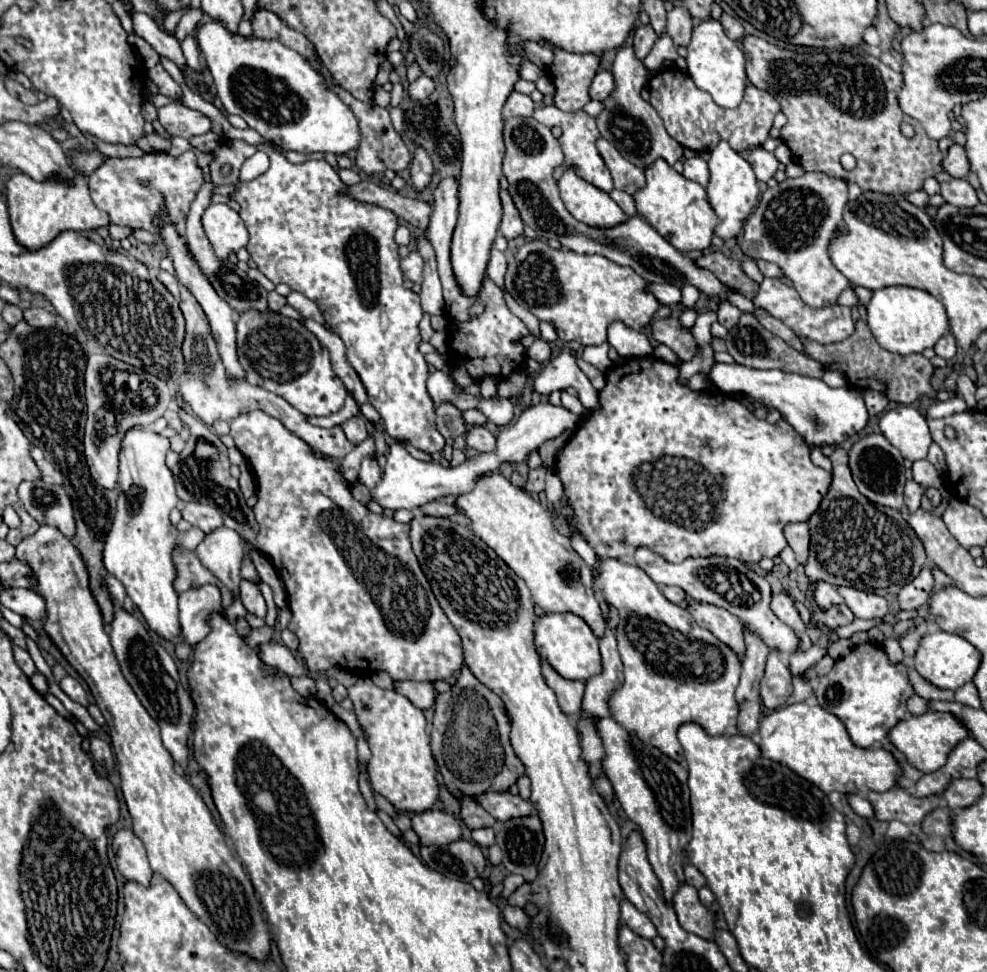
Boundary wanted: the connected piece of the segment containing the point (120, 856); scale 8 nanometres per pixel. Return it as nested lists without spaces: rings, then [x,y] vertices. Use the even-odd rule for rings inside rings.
[[[118,830],[112,838],[112,850],[116,856],[118,870],[124,874],[124,878],[136,880],[144,886],[150,884],[152,868],[148,864],[142,840],[132,830]]]

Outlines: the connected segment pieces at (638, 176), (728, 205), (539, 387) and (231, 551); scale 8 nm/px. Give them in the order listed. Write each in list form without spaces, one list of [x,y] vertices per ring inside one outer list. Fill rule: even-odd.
[[[604,138],[598,140],[598,152],[612,172],[616,190],[622,190],[622,192],[634,196],[638,190],[644,188],[644,184],[646,184],[644,170],[640,170],[634,164],[630,164],[628,160],[624,160],[620,156],[620,152],[608,140],[604,140]]]
[[[724,140],[710,152],[708,168],[710,168],[710,184],[706,188],[708,202],[720,218],[720,224],[716,226],[714,232],[716,232],[716,236],[728,240],[728,238],[738,236],[738,232],[742,230],[750,212],[758,206],[758,196],[760,196],[758,180],[754,176],[752,166],[738,152],[734,152],[730,148],[730,144]]]
[[[562,350],[534,380],[534,390],[540,394],[552,394],[554,390],[576,388],[578,398],[588,412],[598,412],[598,392],[590,384],[588,376],[578,368],[576,358],[570,350]]]
[[[216,530],[210,532],[196,548],[202,564],[216,578],[220,578],[232,590],[232,594],[236,594],[240,582],[240,566],[244,558],[242,544],[242,538],[234,530]]]

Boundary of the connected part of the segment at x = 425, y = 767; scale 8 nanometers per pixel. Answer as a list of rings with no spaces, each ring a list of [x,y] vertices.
[[[360,678],[348,688],[348,698],[354,702],[358,724],[368,732],[372,758],[368,762],[368,776],[372,790],[382,794],[398,812],[424,812],[438,800],[436,762],[430,750],[430,736],[426,732],[426,718],[420,708],[394,690],[378,688],[370,678]]]

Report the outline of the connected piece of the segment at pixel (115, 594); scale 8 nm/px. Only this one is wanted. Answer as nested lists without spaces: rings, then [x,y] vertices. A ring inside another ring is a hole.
[[[108,574],[108,576],[106,576],[106,586],[108,586],[108,592],[110,592],[112,600],[116,600],[118,604],[122,604],[122,600],[124,600],[124,596],[126,596],[124,584],[122,584],[122,582],[120,582],[116,576]]]

